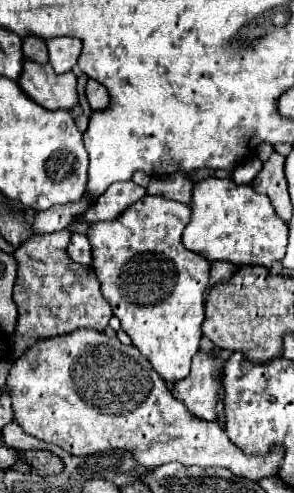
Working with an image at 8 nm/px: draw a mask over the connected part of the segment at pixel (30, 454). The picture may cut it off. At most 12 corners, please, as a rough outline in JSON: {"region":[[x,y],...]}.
{"region":[[46,450],[24,452],[38,474],[60,474],[64,462]]}

